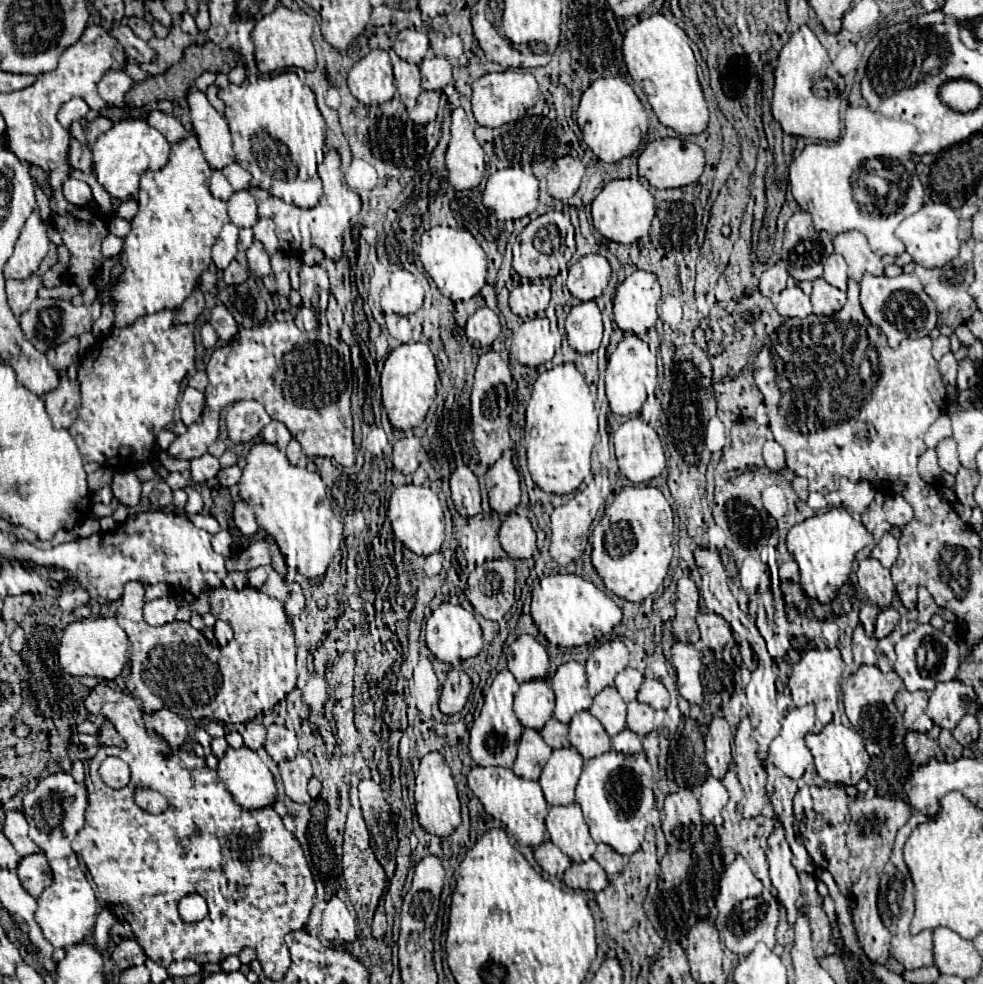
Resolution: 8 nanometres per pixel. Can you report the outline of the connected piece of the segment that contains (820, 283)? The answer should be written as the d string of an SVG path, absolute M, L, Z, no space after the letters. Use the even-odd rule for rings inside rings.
M818 278L816 282L812 282L812 286L814 286L814 290L812 290L810 298L812 298L814 314L832 316L846 304L846 294L840 292L838 288L830 286L824 278Z

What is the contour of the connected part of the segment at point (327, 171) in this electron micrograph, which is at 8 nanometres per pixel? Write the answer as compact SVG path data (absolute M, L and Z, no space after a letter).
M328 150L324 154L322 164L317 166L317 174L320 174L320 178L322 178L324 194L322 194L318 206L312 206L312 208L286 204L284 200L274 198L266 190L260 190L260 188L250 188L250 192L256 200L258 216L266 216L266 218L274 220L276 234L280 238L280 248L284 250L284 254L296 256L296 254L316 247L320 248L328 258L338 260L342 256L342 234L346 228L350 228L352 216L356 216L360 212L360 196L346 186L342 172L340 172L340 154L336 150Z

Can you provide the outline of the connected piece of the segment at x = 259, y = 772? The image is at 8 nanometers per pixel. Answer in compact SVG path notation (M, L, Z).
M242 746L228 748L218 762L218 778L232 792L234 800L252 810L260 806L274 804L278 792L268 766L260 760L260 756Z

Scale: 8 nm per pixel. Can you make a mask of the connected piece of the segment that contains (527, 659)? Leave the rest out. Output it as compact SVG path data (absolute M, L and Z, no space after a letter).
M522 634L508 646L508 670L518 682L528 678L546 678L548 676L548 652L546 648L530 634Z

